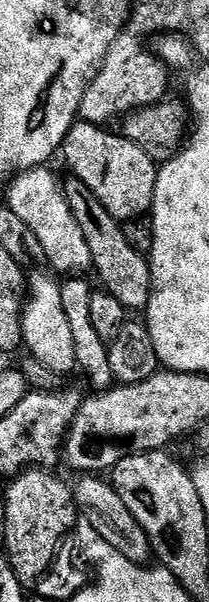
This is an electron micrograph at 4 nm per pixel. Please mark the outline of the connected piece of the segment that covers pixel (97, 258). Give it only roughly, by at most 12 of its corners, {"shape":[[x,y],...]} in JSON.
{"shape":[[71,178],[63,193],[89,242],[102,287],[146,309],[151,265],[97,194]]}

